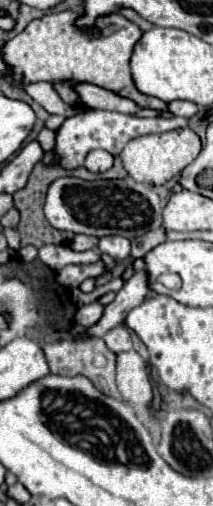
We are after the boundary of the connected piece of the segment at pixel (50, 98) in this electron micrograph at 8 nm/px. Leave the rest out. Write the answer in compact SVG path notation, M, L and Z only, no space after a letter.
M33 83L33 85L27 85L23 87L45 111L53 113L53 115L63 115L63 117L69 117L69 115L75 115L79 111L83 111L85 107L73 107L73 105L67 105L59 95L57 91L53 91L53 87L49 83Z

